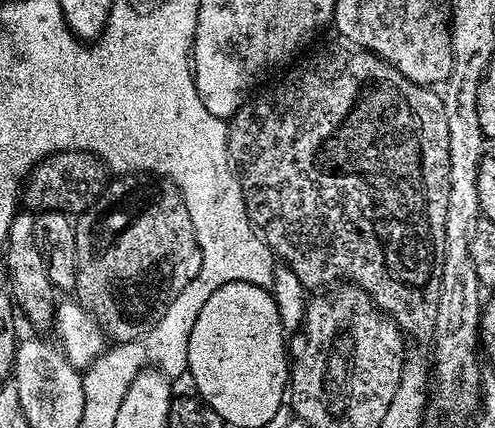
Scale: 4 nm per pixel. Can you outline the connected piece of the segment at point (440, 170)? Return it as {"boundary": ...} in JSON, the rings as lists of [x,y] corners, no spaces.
{"boundary":[[[344,48],[348,50],[320,50],[317,54],[309,56],[305,62],[300,62],[285,78],[280,78],[273,84],[269,90],[264,90],[260,95],[249,97],[243,106],[238,108],[238,112],[227,119],[228,123],[228,161],[232,163],[232,168],[236,178],[240,181],[242,188],[242,196],[246,204],[246,212],[253,226],[256,227],[259,235],[263,238],[266,245],[272,250],[273,255],[283,265],[294,272],[294,276],[298,276],[298,280],[302,280],[305,291],[316,292],[321,288],[331,287],[339,278],[345,278],[345,283],[351,284],[353,287],[362,289],[372,297],[374,304],[384,313],[391,316],[400,327],[401,331],[409,339],[424,338],[431,339],[434,332],[434,320],[438,320],[438,296],[442,288],[442,260],[444,259],[444,249],[446,248],[446,204],[450,196],[450,131],[446,125],[446,108],[444,107],[443,97],[435,89],[419,86],[410,81],[406,76],[402,76],[402,72],[398,72],[398,68],[394,68],[386,60],[382,60],[377,54],[372,54],[369,50],[361,50],[359,48]]]}

